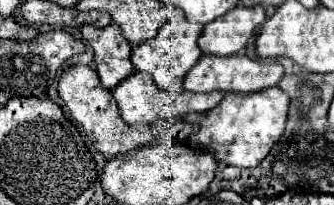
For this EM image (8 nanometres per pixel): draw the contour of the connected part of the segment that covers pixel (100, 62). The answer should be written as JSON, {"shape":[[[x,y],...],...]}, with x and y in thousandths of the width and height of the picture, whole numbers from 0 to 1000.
{"shape":[[[332,107],[314,137],[254,117],[243,137],[243,166],[284,244],[284,341],[314,429],[344,429],[398,351],[392,224],[368,185],[356,117]]]}

